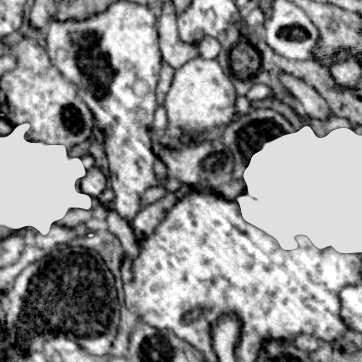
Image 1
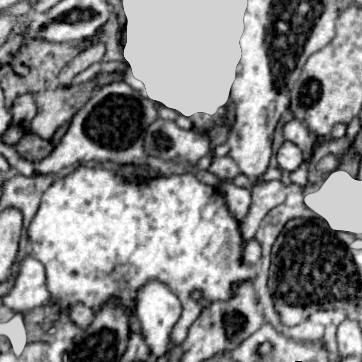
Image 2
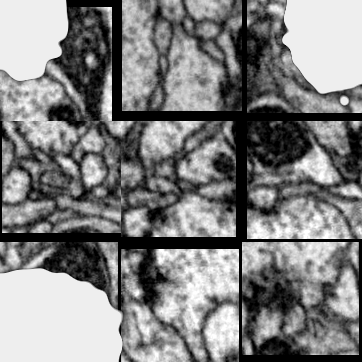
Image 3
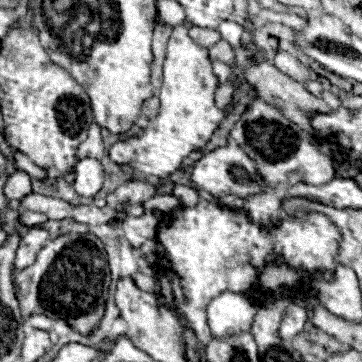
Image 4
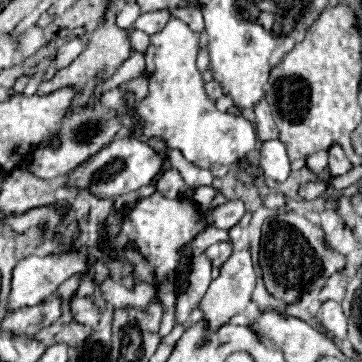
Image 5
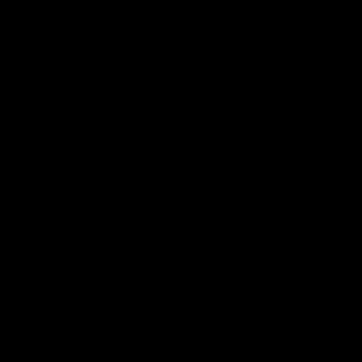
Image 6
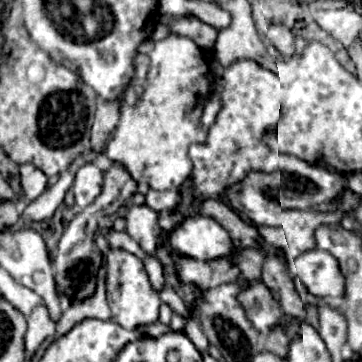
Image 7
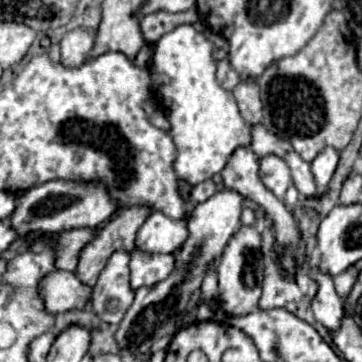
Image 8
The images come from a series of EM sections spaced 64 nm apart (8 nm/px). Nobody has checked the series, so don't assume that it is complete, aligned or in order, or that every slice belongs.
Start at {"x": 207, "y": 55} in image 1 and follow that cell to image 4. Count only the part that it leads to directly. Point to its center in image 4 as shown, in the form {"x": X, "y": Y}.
{"x": 207, "y": 38}

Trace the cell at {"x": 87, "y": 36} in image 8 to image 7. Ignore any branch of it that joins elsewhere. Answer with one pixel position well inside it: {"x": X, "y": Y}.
{"x": 282, "y": 39}

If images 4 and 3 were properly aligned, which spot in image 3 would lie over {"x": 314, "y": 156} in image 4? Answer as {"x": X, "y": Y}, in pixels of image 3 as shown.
{"x": 320, "y": 154}

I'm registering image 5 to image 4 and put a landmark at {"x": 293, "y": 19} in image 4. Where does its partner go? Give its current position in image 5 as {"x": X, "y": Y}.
{"x": 62, "y": 12}

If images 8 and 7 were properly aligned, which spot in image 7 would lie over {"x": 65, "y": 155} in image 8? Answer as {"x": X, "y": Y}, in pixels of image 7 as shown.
{"x": 292, "y": 138}

